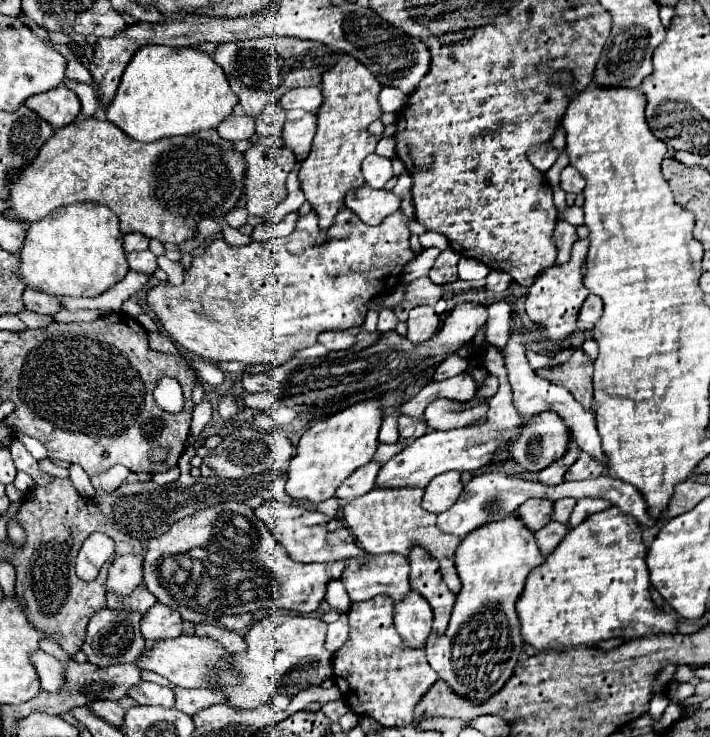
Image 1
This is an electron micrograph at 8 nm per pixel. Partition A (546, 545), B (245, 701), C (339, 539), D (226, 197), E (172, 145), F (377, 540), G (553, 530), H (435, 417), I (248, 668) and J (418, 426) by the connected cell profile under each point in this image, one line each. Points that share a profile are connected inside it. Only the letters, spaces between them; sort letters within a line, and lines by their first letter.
A G
B I
C
D E
F
H
J

